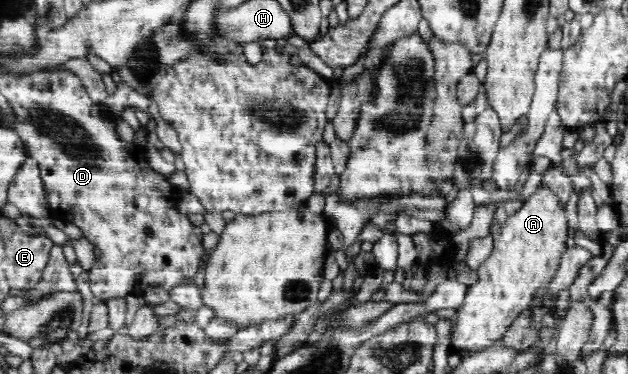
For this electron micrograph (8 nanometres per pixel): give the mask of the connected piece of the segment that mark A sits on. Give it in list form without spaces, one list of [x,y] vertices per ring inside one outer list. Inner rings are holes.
[[[543,183],[493,234],[493,249],[478,267],[477,282],[470,285],[464,304],[457,309],[451,335],[452,350],[478,352],[489,347],[494,338],[501,337],[520,311],[528,306],[536,289],[551,283],[567,251],[570,232],[566,201],[557,190]]]

